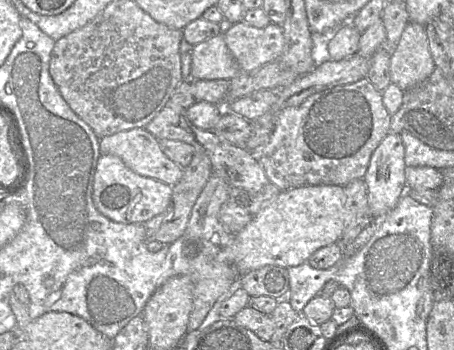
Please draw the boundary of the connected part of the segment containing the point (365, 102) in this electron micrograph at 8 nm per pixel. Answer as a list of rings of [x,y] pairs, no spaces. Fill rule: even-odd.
[[[367,78],[336,85],[314,93],[298,106],[280,110],[269,142],[253,154],[268,179],[281,191],[314,185],[345,186],[365,176],[373,152],[390,133],[391,116],[383,104],[382,93]]]

